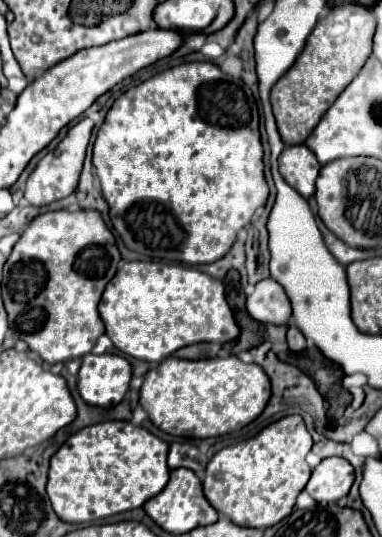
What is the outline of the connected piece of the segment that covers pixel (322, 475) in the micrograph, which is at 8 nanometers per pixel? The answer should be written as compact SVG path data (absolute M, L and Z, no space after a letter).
M326 458L326 462L320 462L310 482L306 484L306 492L318 502L318 504L330 504L344 498L354 482L354 468L350 462L342 458Z

